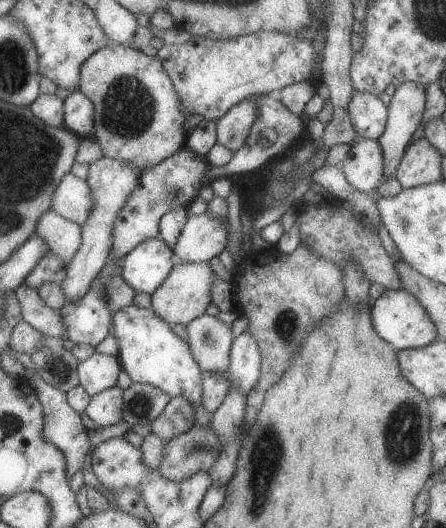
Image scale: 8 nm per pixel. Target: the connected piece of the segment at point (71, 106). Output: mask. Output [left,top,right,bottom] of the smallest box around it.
[63,91,94,139]

